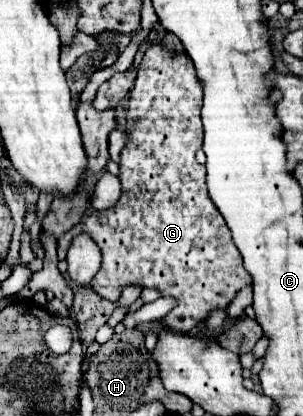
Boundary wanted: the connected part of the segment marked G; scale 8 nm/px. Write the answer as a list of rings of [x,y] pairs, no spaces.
[[[153,43],[139,65],[135,85],[129,93],[127,107],[127,143],[121,149],[121,185],[123,193],[115,207],[93,211],[85,219],[85,231],[93,237],[103,253],[103,265],[91,279],[91,287],[109,301],[119,301],[125,285],[137,283],[161,291],[165,297],[175,297],[179,305],[161,321],[173,331],[191,333],[197,323],[205,321],[213,309],[225,309],[235,293],[251,285],[251,277],[243,267],[241,253],[231,241],[229,227],[209,201],[205,189],[205,165],[195,161],[197,149],[203,145],[201,125],[203,89],[187,53],[175,53],[161,43]]]

